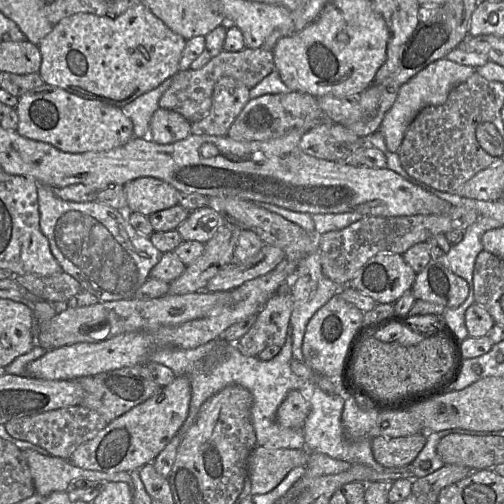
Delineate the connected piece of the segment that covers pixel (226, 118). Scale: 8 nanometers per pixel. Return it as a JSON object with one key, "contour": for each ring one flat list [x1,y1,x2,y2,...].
{"contour":[[232,77,220,78,214,86,208,115,192,123,191,134,227,136,232,123,250,100,249,90]]}

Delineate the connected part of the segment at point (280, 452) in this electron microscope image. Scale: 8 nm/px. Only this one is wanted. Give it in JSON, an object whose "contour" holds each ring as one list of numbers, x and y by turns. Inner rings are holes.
{"contour":[[256,446,247,462,253,494,265,494,276,488,295,467,305,467,309,452,292,449,267,449]]}

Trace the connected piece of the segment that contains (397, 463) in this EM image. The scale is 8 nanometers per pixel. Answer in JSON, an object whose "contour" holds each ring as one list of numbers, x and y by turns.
{"contour":[[427,432,410,436,371,438,374,459,385,468,398,468,413,463,427,443]]}

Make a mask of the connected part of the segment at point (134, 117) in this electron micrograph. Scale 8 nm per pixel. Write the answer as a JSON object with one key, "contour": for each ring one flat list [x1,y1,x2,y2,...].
{"contour":[[174,77,167,78,155,89,142,94,122,108,123,113,133,123,135,138,148,138,150,121,159,108,159,100,170,87]]}

